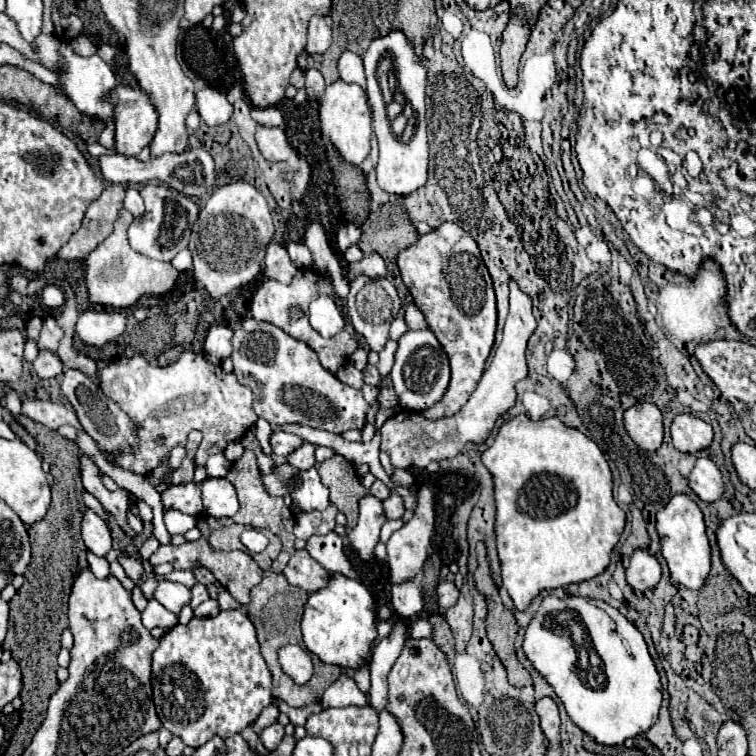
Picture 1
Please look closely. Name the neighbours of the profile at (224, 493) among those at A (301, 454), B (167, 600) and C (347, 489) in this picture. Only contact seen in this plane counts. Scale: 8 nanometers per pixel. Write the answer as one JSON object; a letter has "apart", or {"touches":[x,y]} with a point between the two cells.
{"A":"apart","B":"apart","C":"apart"}

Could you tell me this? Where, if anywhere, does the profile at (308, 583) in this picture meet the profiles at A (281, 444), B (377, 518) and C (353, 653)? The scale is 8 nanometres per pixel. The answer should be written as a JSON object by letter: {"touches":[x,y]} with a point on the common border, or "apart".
{"A":"apart","B":"apart","C":{"touches":[321,587]}}

